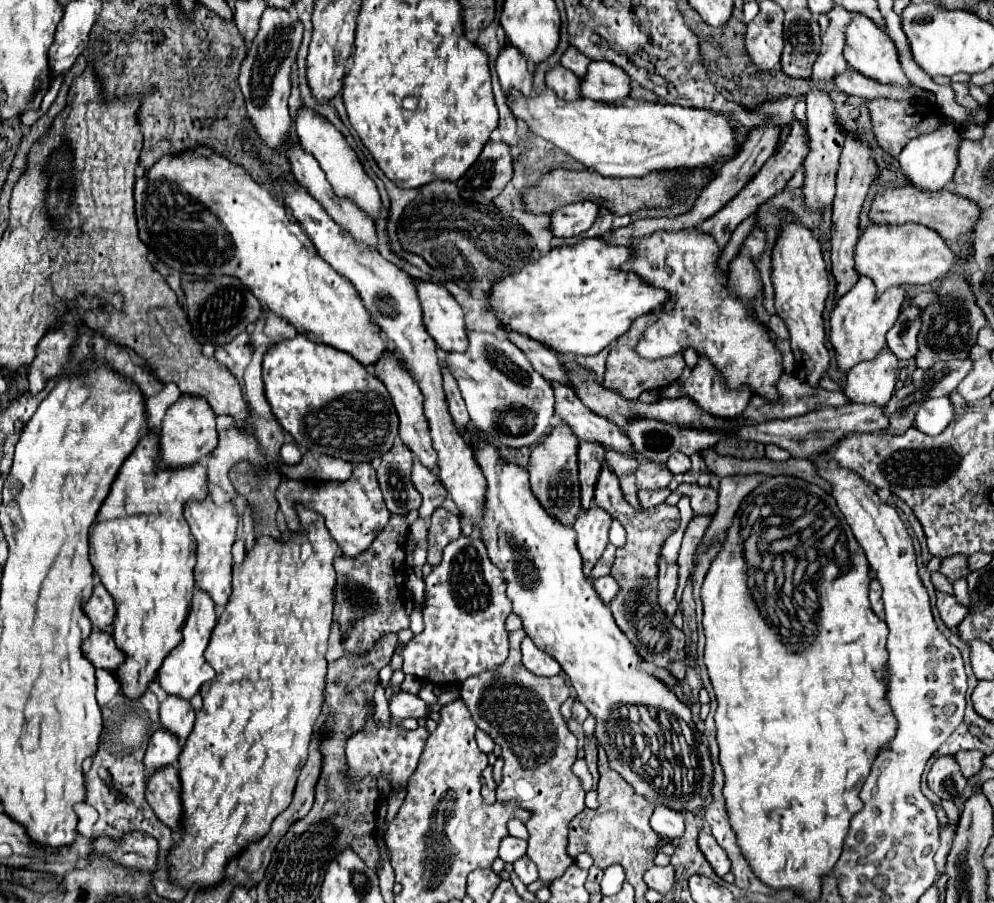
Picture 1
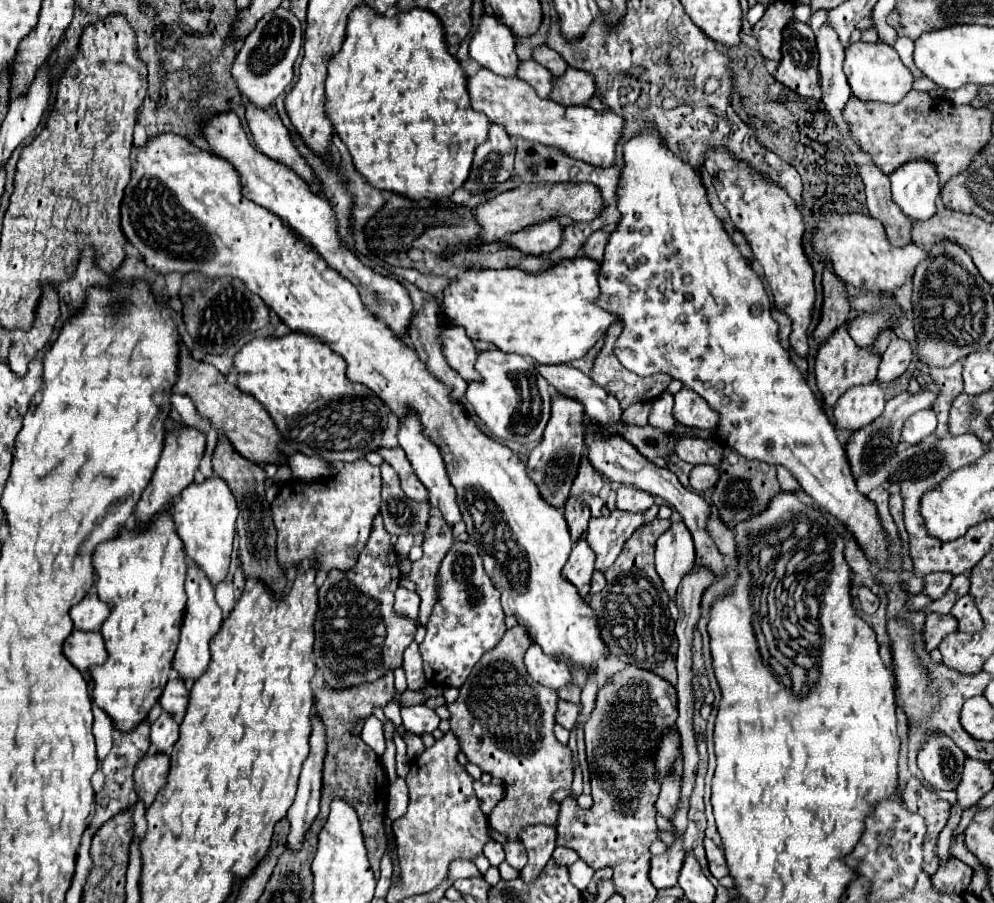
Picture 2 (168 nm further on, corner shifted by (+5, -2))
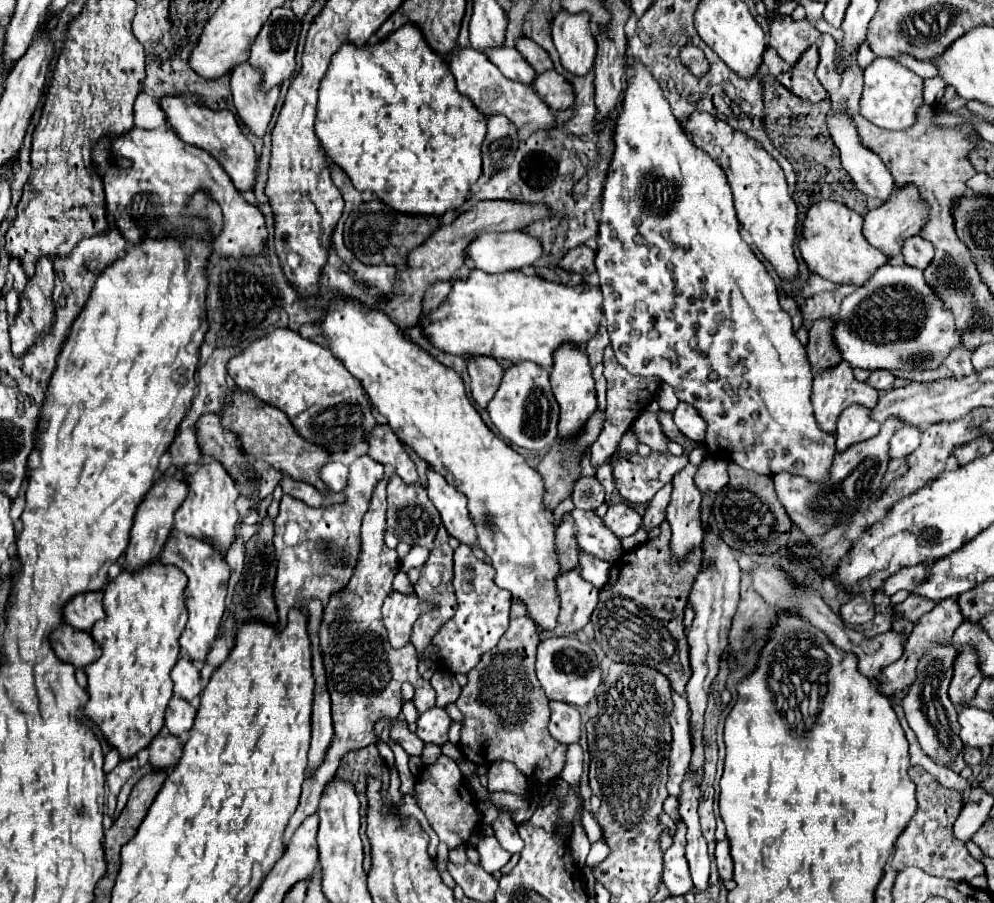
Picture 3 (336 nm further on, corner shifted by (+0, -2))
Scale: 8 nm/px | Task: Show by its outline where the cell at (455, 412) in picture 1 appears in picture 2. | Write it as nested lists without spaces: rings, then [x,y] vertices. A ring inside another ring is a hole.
[[[429,299],[411,319],[411,325],[407,327],[407,343],[411,343],[419,355],[419,359],[429,367],[429,371],[443,381],[445,385],[453,387],[453,397],[461,399],[467,391],[465,379],[447,365],[447,359],[443,357],[441,343],[439,343],[439,317],[437,317],[439,305],[435,299]]]

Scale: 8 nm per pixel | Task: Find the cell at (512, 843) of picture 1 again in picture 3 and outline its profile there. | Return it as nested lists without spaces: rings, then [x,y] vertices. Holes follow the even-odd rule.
[[[482,837],[480,843],[476,845],[476,849],[480,853],[480,865],[488,873],[494,873],[494,871],[502,869],[510,861],[510,853],[500,847],[496,837]]]

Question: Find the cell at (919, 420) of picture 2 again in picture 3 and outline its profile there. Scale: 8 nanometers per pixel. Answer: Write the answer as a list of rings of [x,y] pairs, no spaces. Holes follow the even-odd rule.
[[[904,425],[896,437],[890,441],[890,457],[904,457],[910,455],[918,445],[920,445],[922,431],[914,425]]]

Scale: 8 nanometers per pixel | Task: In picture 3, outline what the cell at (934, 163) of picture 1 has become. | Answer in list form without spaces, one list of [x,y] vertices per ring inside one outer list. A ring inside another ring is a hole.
[[[904,185],[904,187],[896,187],[896,191],[890,195],[890,199],[886,203],[882,203],[878,209],[870,211],[864,217],[864,237],[878,249],[882,249],[884,255],[888,257],[896,257],[900,255],[900,247],[902,241],[906,237],[918,235],[924,227],[924,223],[928,221],[928,205],[920,193],[920,189],[916,189],[916,185]]]

